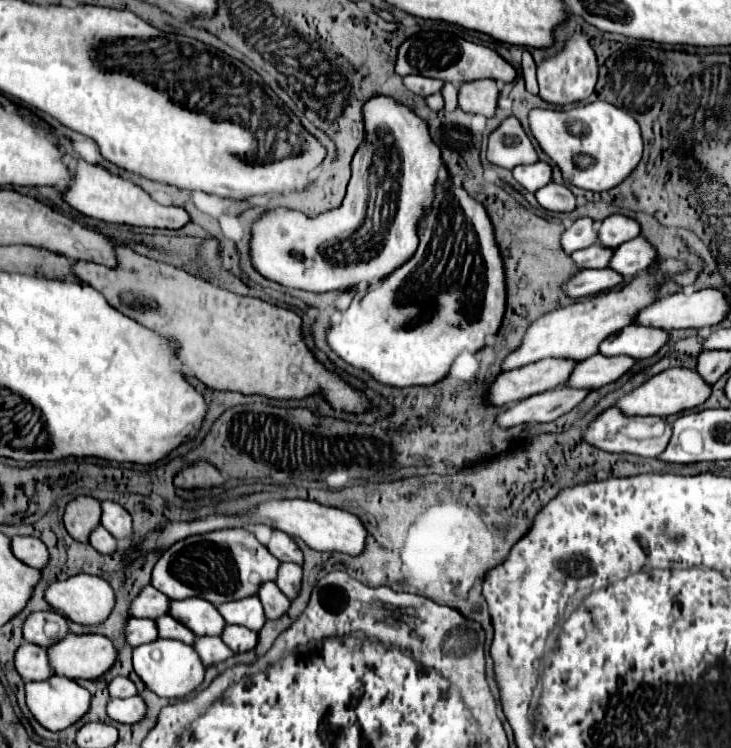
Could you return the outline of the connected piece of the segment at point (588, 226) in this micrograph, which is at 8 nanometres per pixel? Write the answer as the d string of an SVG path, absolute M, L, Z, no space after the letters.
M580 218L572 224L570 230L562 234L562 248L566 254L572 254L576 250L582 250L586 246L592 246L598 242L598 232L594 230L592 218Z

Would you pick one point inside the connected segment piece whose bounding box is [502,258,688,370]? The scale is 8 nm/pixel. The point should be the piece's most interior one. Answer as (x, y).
(574, 332)

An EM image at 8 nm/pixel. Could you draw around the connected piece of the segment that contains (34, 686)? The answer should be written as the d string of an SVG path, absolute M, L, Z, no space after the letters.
M52 676L50 680L44 680L44 682L26 684L26 704L28 704L30 712L44 728L48 728L52 732L60 732L60 730L72 726L74 722L78 722L88 712L90 700L92 700L92 696L86 688L82 688L78 682L64 678L64 676Z

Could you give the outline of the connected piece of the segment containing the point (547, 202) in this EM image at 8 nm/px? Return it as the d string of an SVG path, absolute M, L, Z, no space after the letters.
M550 182L536 192L536 198L540 206L550 212L572 212L576 208L576 196L564 184Z

